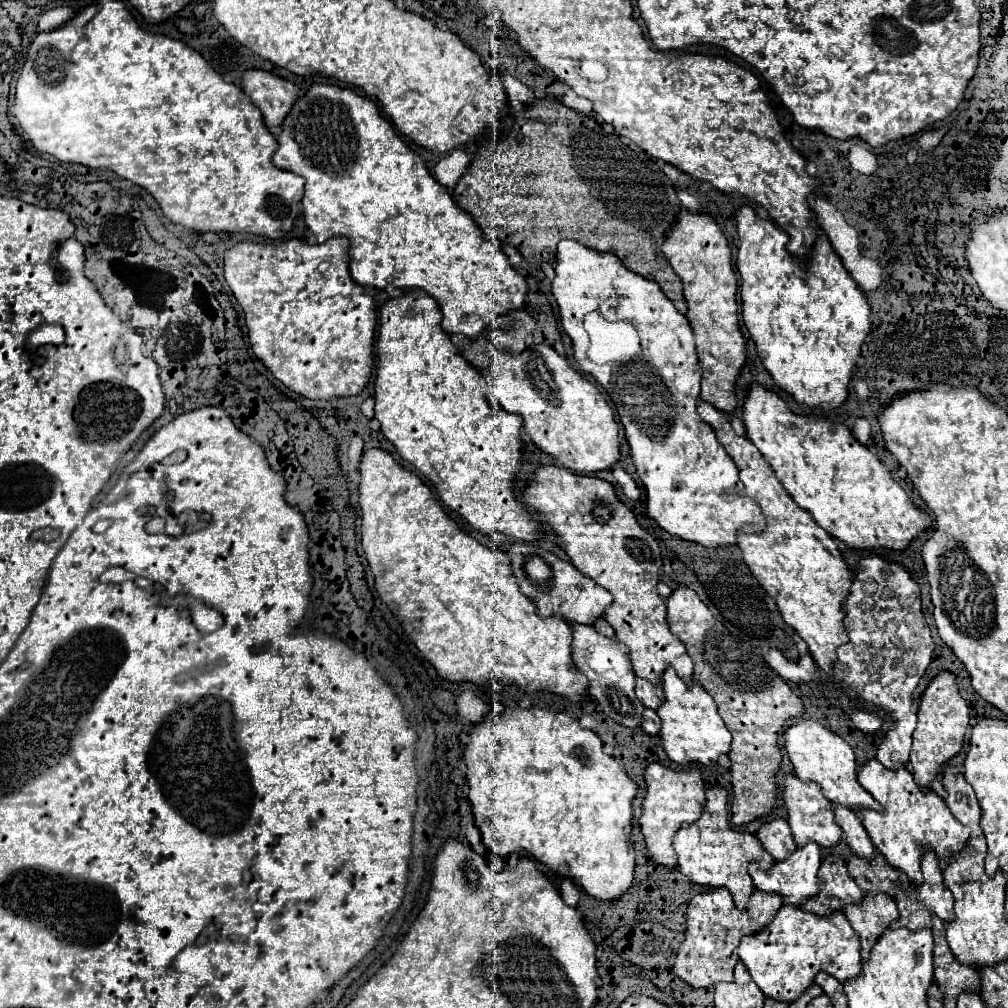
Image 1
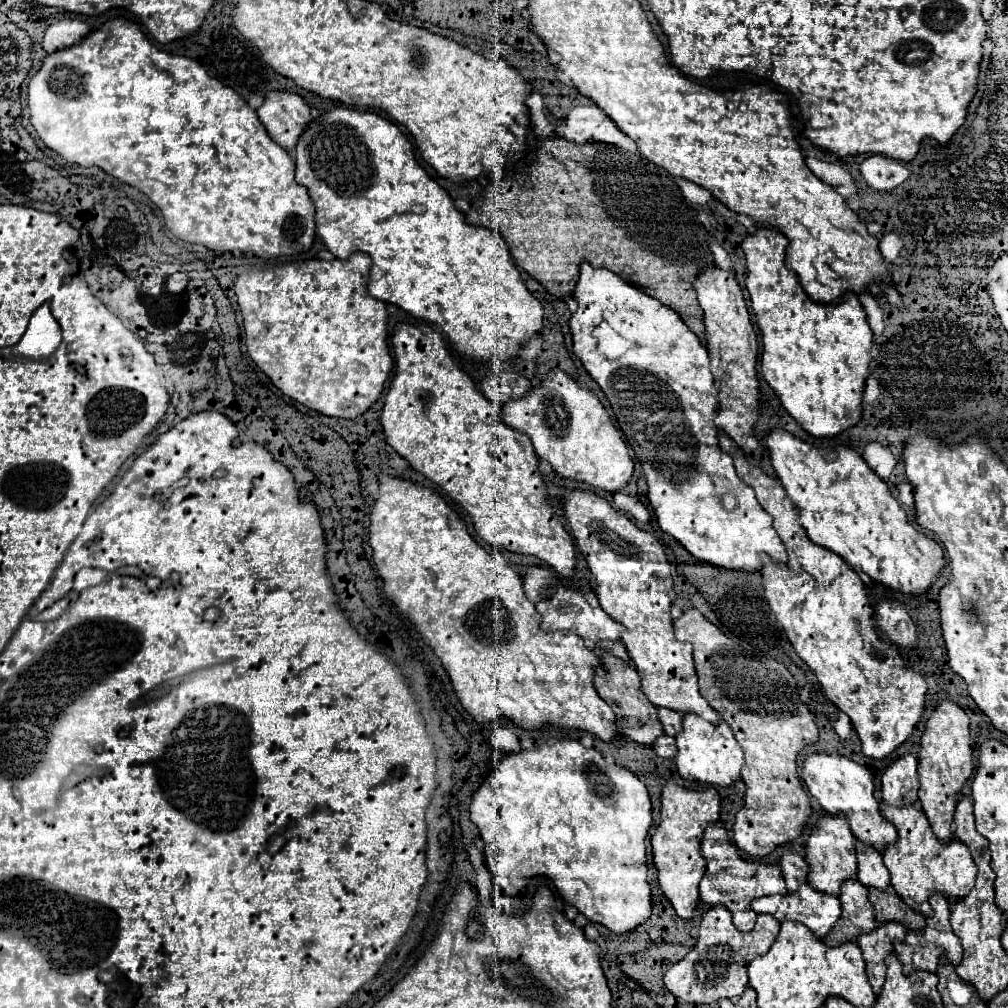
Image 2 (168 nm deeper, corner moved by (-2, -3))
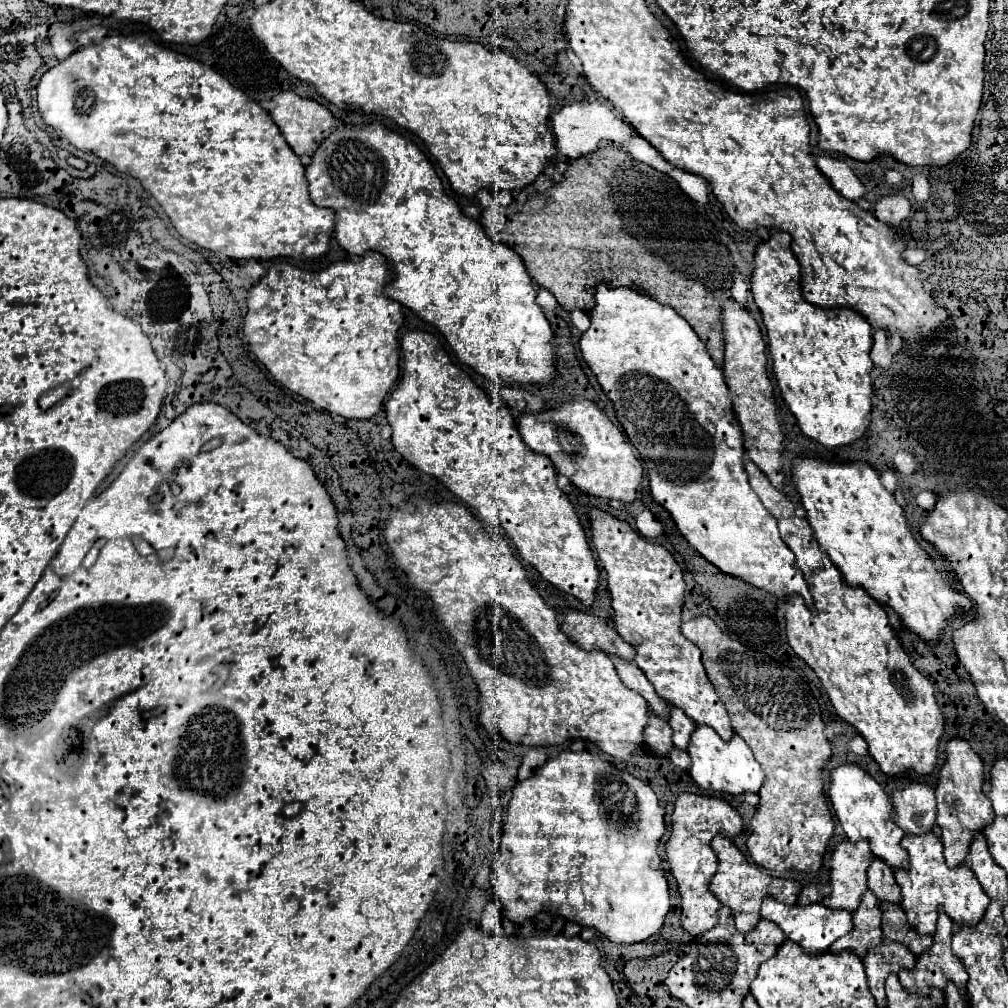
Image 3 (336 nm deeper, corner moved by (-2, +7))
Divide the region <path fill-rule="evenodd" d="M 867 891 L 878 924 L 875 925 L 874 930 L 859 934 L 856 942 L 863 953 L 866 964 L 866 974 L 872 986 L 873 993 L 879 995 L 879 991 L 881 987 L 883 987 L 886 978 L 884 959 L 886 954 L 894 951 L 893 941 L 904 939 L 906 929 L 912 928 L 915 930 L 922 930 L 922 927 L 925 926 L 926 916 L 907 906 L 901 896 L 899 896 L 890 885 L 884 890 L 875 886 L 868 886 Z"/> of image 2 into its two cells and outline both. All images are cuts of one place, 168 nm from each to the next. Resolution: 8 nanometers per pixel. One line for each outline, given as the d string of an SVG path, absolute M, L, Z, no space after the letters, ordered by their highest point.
M889 885L884 890L868 886L867 891L877 923L895 921L905 929L915 930L922 930L925 926L926 916L907 906L892 886Z
M895 921L882 922L875 925L874 930L859 934L857 944L861 948L866 964L866 974L873 993L879 991L886 978L884 959L886 954L894 951L893 941L904 939L906 929Z

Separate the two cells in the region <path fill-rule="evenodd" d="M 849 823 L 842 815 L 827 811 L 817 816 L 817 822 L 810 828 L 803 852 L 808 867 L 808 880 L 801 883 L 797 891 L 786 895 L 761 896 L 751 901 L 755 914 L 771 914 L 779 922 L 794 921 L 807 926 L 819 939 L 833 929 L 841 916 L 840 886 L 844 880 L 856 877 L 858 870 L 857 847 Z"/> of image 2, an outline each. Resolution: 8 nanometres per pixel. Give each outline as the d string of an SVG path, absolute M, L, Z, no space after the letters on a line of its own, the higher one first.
M827 811L821 812L817 816L817 822L815 822L813 828L810 828L803 852L808 867L806 883L816 887L816 890L824 891L826 894L839 896L840 886L844 883L844 880L857 875L858 863L855 839L856 836L851 832L845 817Z
M801 883L797 891L788 892L786 895L761 896L751 901L755 914L771 914L779 922L794 921L807 926L819 939L824 938L833 929L841 916L841 901L837 895L826 894L816 890L816 887L808 883Z

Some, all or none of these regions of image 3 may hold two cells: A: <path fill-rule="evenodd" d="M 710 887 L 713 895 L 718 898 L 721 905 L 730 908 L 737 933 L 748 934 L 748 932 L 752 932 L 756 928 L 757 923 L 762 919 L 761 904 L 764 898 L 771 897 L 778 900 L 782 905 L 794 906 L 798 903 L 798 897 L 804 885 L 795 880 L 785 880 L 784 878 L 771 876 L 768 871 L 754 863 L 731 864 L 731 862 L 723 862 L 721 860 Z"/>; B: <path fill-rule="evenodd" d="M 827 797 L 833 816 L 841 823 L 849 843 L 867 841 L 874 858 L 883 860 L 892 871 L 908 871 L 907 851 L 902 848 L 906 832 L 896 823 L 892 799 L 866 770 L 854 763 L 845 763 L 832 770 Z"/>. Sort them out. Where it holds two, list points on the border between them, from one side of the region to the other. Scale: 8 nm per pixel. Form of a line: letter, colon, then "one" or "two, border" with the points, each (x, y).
A: one
B: one

